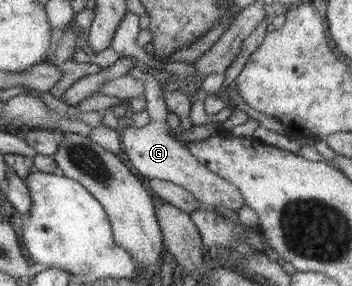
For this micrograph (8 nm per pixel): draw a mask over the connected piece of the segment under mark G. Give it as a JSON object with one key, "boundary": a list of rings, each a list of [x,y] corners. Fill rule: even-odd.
{"boundary":[[[142,76],[143,97],[145,99],[145,110],[148,114],[148,123],[142,127],[129,126],[124,129],[120,136],[114,129],[105,126],[102,122],[98,127],[92,127],[88,134],[90,141],[98,144],[104,150],[116,155],[120,149],[128,158],[128,163],[136,172],[140,172],[143,177],[157,177],[160,180],[171,181],[172,184],[178,184],[190,192],[196,200],[199,200],[201,206],[220,206],[226,210],[237,211],[244,204],[242,195],[228,181],[220,176],[210,172],[202,164],[198,163],[186,144],[173,138],[170,135],[170,128],[166,125],[167,110],[164,106],[163,92],[159,82],[153,76]],[[121,141],[121,148],[120,148]]]}

